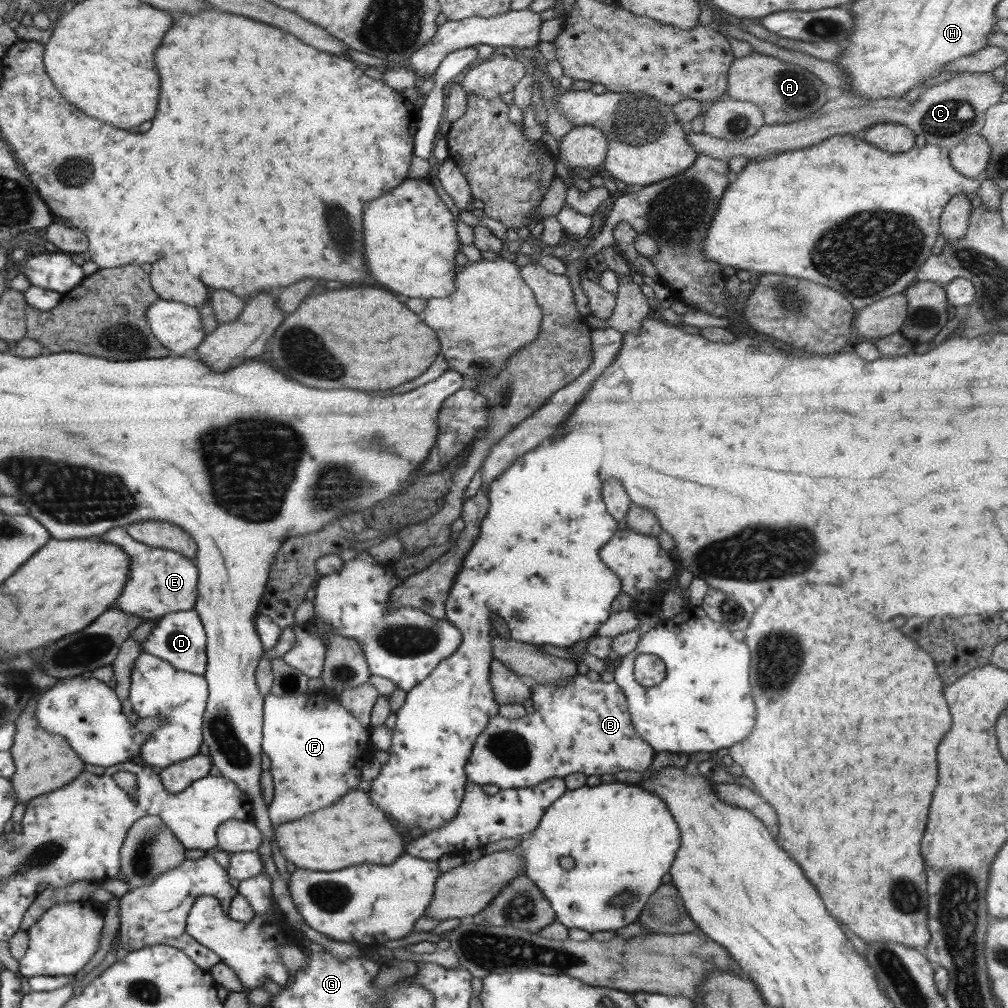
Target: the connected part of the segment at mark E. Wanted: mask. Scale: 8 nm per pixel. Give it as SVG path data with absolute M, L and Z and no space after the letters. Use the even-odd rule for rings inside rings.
M115 526L99 537L104 543L120 547L130 559L128 580L121 595L111 604L111 608L135 614L144 621L159 618L171 612L192 610L197 599L198 567L195 560L178 551L152 547L130 538L126 529Z

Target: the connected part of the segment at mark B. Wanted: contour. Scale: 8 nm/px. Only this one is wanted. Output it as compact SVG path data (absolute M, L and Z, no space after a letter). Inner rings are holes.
M576 673L567 685L559 687L531 682L531 699L534 712L526 713L522 718L509 719L499 714L490 718L486 728L476 737L465 766L468 781L480 786L489 784L500 789L516 789L537 786L550 778L566 779L576 772L600 778L628 770L642 773L652 765L656 752L636 732L625 694L614 681L593 681Z

